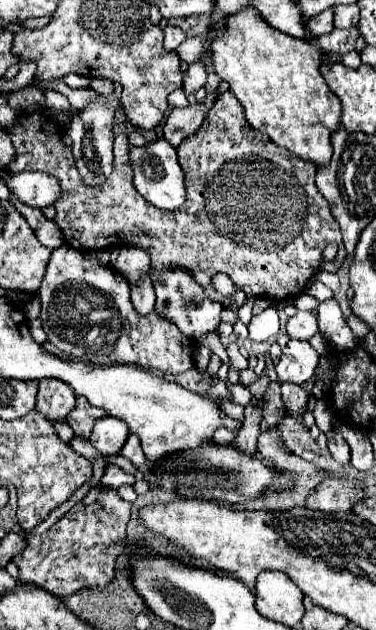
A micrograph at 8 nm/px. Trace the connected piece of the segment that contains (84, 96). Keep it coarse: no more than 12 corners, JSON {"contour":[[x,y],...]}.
{"contour":[[34,80],[39,89],[63,94],[77,110],[100,97],[93,89],[72,89],[62,81]]}

